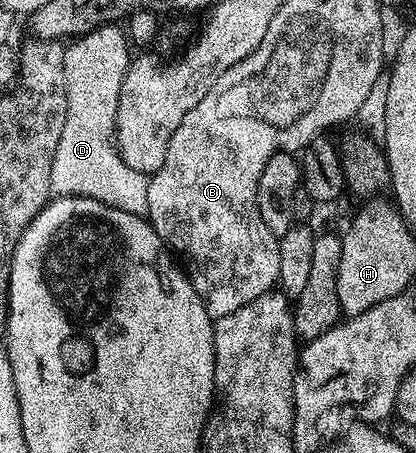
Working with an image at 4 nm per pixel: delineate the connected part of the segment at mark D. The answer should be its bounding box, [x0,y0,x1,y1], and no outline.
[50,25,149,217]

